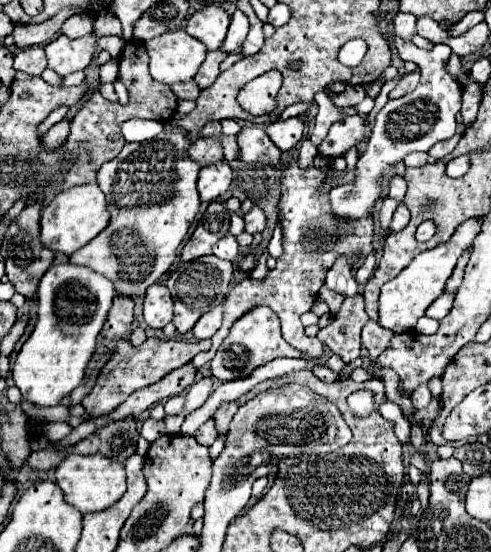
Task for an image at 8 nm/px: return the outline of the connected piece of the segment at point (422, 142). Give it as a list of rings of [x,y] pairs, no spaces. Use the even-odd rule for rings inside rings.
[[[392,34],[394,46],[402,60],[410,60],[420,70],[420,82],[414,92],[388,100],[386,106],[378,112],[376,124],[372,128],[372,136],[368,140],[366,152],[360,156],[356,170],[358,178],[354,184],[336,186],[330,190],[330,202],[332,210],[340,214],[342,218],[362,218],[366,210],[370,210],[382,192],[382,178],[386,172],[392,174],[398,160],[402,160],[408,152],[428,152],[436,142],[448,140],[456,132],[456,114],[462,106],[462,86],[448,74],[446,64],[452,54],[448,48],[432,48],[422,50],[414,46],[412,42],[404,42],[400,36]]]

